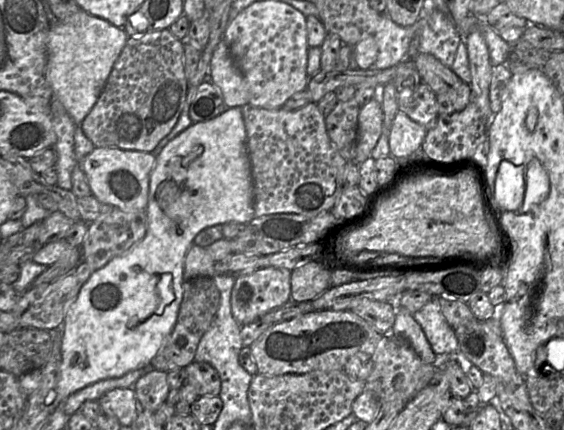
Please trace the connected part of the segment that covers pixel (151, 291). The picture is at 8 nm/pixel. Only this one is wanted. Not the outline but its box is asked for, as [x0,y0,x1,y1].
[57,107,255,404]

